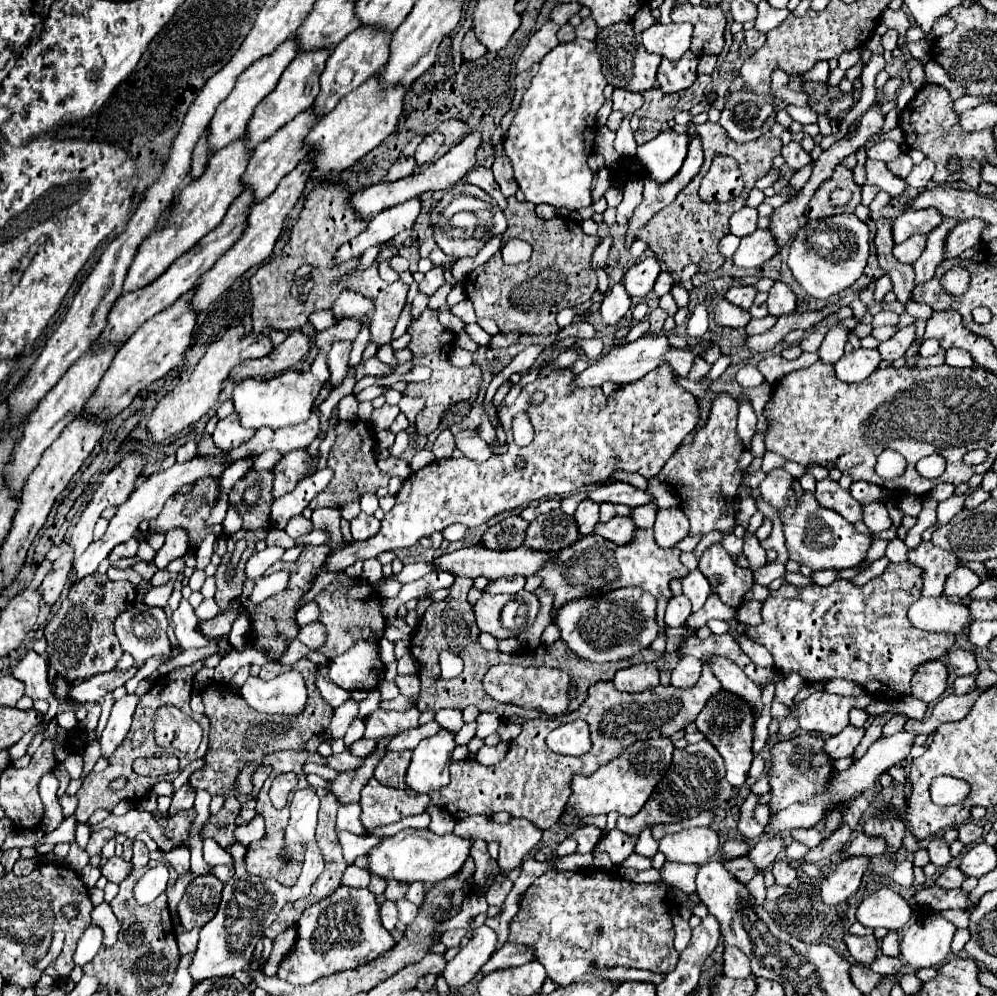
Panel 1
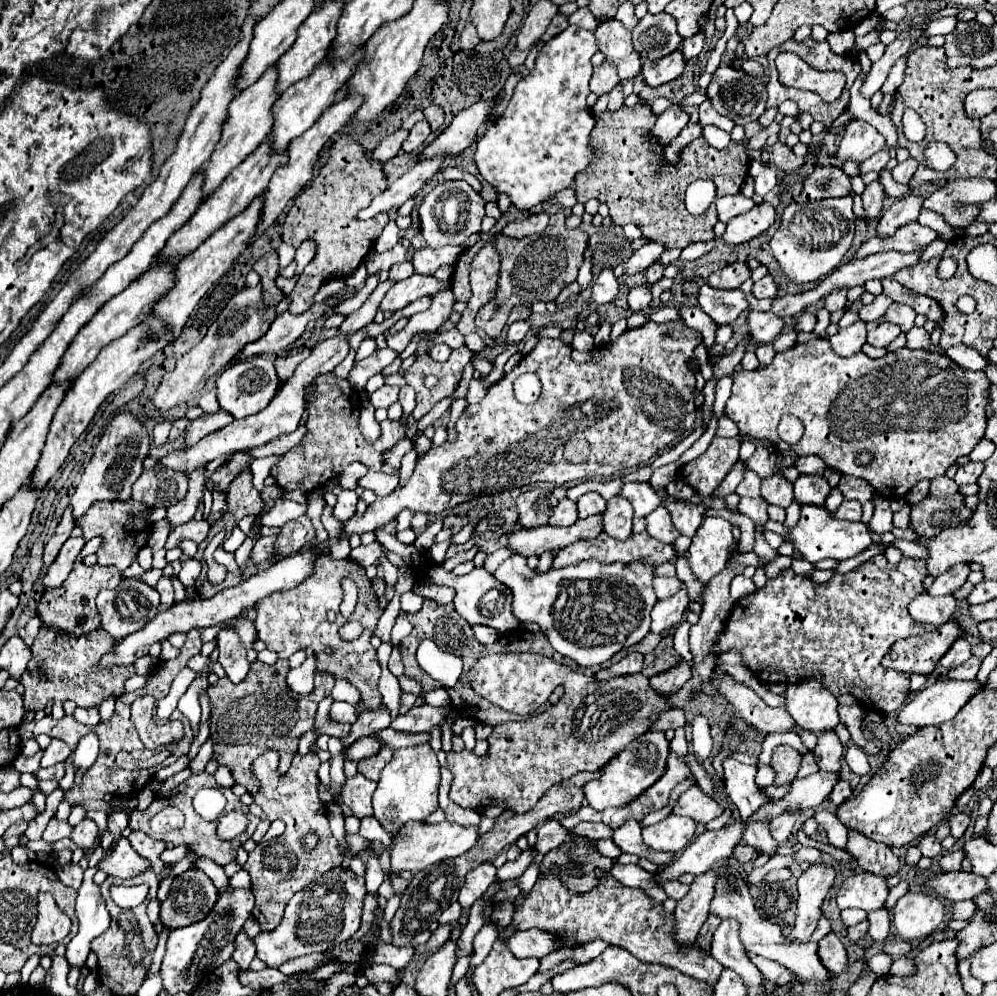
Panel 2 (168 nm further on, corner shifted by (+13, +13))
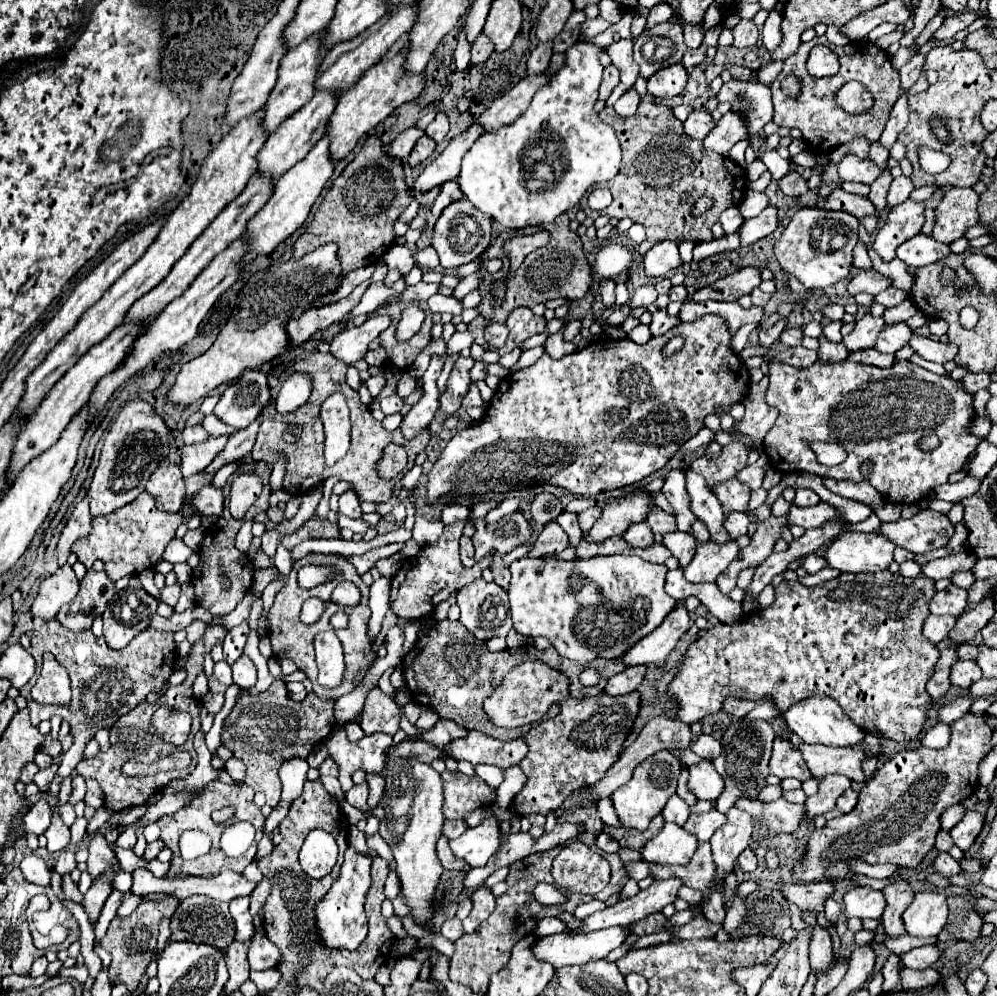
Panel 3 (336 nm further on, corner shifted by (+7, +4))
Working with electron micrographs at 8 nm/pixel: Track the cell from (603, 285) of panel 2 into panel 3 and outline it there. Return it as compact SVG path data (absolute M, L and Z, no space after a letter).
M605 281L601 287L601 299L605 307L611 307L615 303L615 281Z

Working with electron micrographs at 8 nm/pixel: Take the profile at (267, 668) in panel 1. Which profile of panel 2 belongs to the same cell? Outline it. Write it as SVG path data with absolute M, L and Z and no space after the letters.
M259 660L251 664L247 678L239 684L231 684L229 678L221 678L211 686L211 738L215 744L215 758L219 764L231 768L235 782L245 786L251 794L259 790L259 782L253 776L253 760L267 750L279 752L283 772L289 770L291 760L297 752L301 734L313 728L313 718L317 712L319 700L331 694L335 678L329 674L315 674L315 690L309 696L293 694L285 686L285 674L289 672L287 660L279 660L275 666L267 666Z

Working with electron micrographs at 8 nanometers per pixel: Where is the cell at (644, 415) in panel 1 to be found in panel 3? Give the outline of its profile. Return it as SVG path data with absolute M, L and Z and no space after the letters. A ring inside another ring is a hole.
M703 315L697 321L691 323L681 323L673 329L669 329L665 335L659 337L651 337L645 345L637 345L631 339L611 339L611 337L597 337L593 339L583 351L565 355L563 359L551 359L547 353L543 353L531 367L525 367L521 371L509 373L507 377L501 379L499 389L493 395L493 401L489 403L481 425L477 427L469 427L469 429L461 429L453 435L453 439L447 443L447 447L441 451L441 457L435 461L429 477L427 477L427 505L433 507L435 503L441 501L441 497L445 495L487 495L487 493L509 493L509 491L519 491L519 489L527 489L527 487L535 487L541 483L551 483L557 487L563 487L575 495L583 495L583 497L591 497L597 495L601 491L613 491L625 485L633 485L639 483L641 479L645 479L647 475L659 471L661 467L667 465L667 461L679 451L679 447L689 441L699 429L703 429L703 419L711 413L717 413L717 409L729 411L729 407L737 401L743 399L747 387L749 387L749 373L745 363L741 361L739 355L735 355L731 351L729 345L729 329L727 323L721 317L715 315ZM675 335L685 337L685 345L679 353L671 355L671 357L663 357L661 355L661 347Z

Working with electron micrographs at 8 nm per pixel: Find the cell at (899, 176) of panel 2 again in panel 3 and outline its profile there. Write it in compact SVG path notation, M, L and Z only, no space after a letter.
M901 175L901 177L893 179L891 189L889 189L889 195L887 195L887 209L893 209L895 205L903 203L913 189L915 189L915 187L913 187L913 181L911 181L909 177Z

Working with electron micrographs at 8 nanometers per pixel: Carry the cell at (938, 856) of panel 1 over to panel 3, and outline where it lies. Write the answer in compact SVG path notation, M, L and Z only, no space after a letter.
M939 853L939 855L933 859L933 867L935 867L941 875L945 875L945 877L955 875L955 873L961 873L959 863L957 863L949 853Z

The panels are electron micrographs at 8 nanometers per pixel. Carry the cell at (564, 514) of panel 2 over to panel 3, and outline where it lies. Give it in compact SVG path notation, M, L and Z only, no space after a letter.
M547 523L547 527L539 533L537 541L533 543L531 551L527 557L541 557L547 553L561 553L563 549L567 549L567 533L561 529L559 523Z

